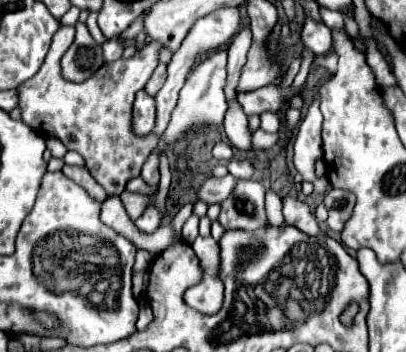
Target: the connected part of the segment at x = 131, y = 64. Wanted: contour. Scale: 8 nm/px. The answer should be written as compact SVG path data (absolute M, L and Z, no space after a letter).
M61 26L53 36L49 54L39 72L19 86L21 120L41 136L55 136L67 146L67 150L79 152L85 158L87 170L105 192L109 196L119 196L125 190L125 184L141 174L145 158L151 154L153 146L157 146L157 142L147 144L143 138L131 134L131 108L135 94L145 86L149 74L153 74L159 64L157 54L161 44L147 42L133 58L109 62L89 80L73 84L59 74L59 60L73 36L73 26Z

